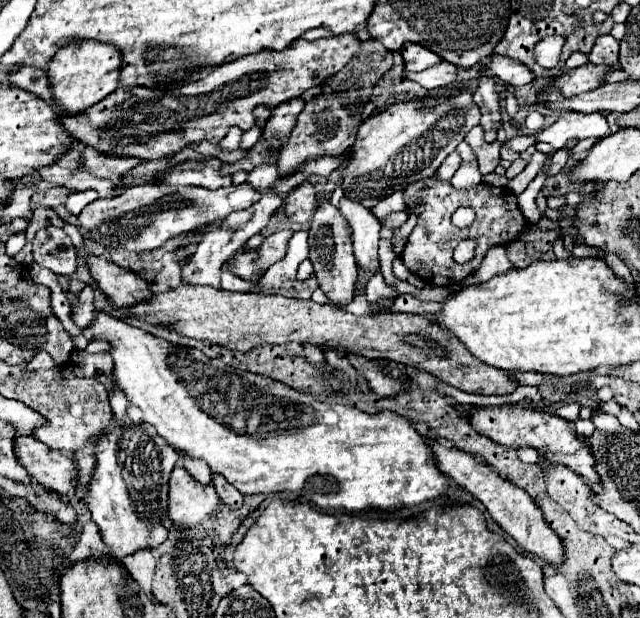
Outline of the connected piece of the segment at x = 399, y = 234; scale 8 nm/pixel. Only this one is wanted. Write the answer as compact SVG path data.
M409 215L409 219L401 225L401 227L397 227L397 229L393 229L393 235L391 235L391 245L395 245L395 243L399 243L399 241L405 241L409 235L411 235L411 231L413 231L413 227L415 227L415 219L417 219L417 215Z

